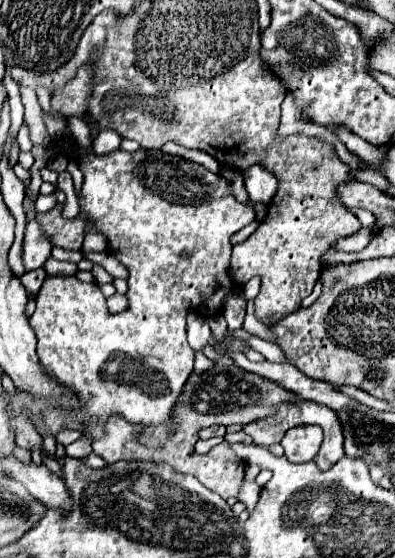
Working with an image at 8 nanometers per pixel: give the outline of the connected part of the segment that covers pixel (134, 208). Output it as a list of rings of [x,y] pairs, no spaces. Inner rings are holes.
[[[91,122],[87,124],[91,130],[89,148],[81,148],[77,140],[67,138],[53,140],[51,144],[51,148],[55,150],[59,146],[61,154],[71,154],[73,150],[75,164],[83,172],[85,180],[79,192],[79,216],[63,218],[63,204],[57,204],[49,212],[37,212],[35,220],[39,222],[41,230],[47,232],[47,238],[51,238],[53,246],[65,250],[81,250],[85,230],[89,226],[101,232],[107,240],[107,252],[115,256],[129,272],[129,290],[125,294],[129,308],[119,314],[105,316],[109,314],[105,306],[105,296],[97,286],[79,282],[75,276],[45,278],[41,286],[43,290],[39,290],[35,298],[37,308],[29,318],[29,324],[37,334],[37,354],[41,366],[45,368],[45,372],[51,374],[51,378],[55,378],[71,394],[75,394],[75,398],[79,398],[81,402],[81,408],[87,412],[85,436],[91,436],[93,442],[95,438],[103,438],[103,422],[107,422],[111,414],[119,414],[131,424],[143,428],[135,438],[139,444],[159,450],[159,446],[167,442],[171,426],[175,426],[175,422],[171,422],[171,410],[175,408],[183,386],[193,372],[195,352],[187,344],[187,314],[199,312],[207,318],[221,314],[227,300],[239,294],[241,288],[235,282],[229,266],[231,236],[255,220],[255,210],[233,198],[231,182],[227,178],[209,172],[201,164],[161,154],[159,150],[113,150],[103,156],[95,154],[93,140],[97,138],[99,130],[95,130]],[[35,314],[43,314],[45,320],[41,320],[41,324],[39,320],[35,322]]]

